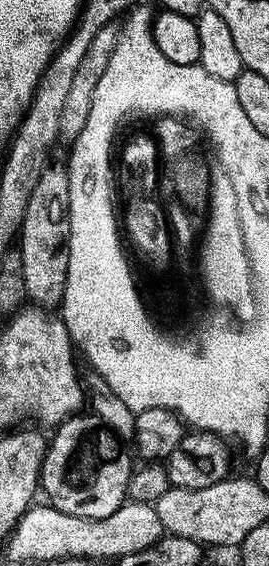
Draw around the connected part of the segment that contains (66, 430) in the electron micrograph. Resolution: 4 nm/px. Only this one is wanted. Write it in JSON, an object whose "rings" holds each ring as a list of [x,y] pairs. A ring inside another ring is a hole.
{"rings":[[[87,411],[59,422],[52,433],[55,434],[50,434],[39,476],[42,496],[47,496],[46,504],[65,515],[85,519],[113,515],[128,500],[127,488],[133,472],[132,454],[123,450],[124,442],[99,417]]]}

